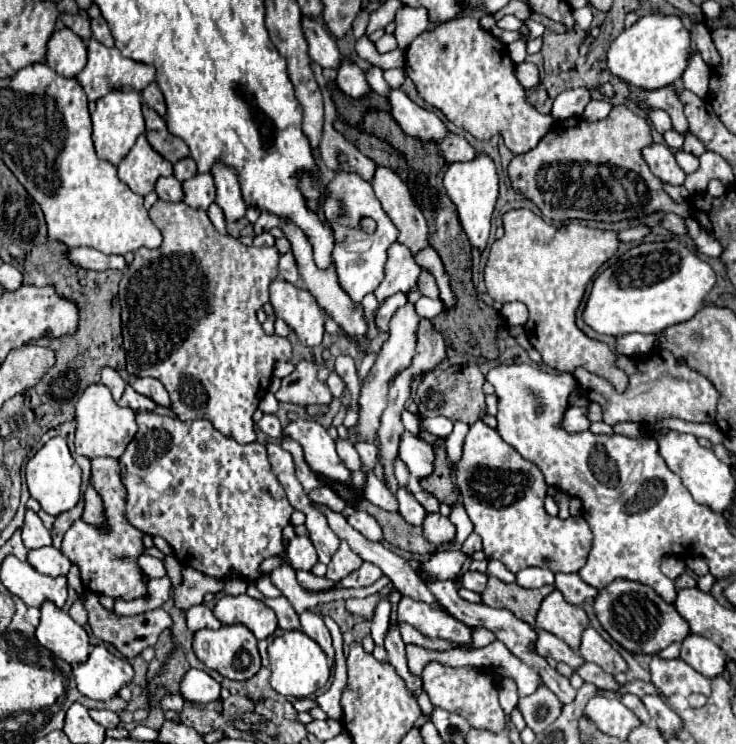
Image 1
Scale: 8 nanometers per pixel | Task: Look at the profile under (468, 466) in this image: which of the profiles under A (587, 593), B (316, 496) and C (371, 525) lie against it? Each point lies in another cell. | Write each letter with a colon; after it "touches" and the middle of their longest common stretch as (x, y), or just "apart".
A: touches (566, 572)
B: apart
C: apart

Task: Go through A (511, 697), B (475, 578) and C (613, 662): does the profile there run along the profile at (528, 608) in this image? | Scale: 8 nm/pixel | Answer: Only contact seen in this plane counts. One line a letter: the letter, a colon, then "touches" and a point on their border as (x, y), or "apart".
A: apart
B: touches (486, 585)
C: apart

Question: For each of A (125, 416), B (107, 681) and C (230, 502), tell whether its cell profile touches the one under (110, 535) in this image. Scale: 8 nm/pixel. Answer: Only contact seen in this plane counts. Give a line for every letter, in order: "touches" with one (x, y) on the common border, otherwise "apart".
A: touches (104, 456)
B: apart
C: touches (126, 500)

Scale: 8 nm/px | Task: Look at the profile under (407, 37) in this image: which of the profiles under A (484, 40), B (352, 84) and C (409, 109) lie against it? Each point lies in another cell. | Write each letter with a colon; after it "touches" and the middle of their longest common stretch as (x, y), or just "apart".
A: touches (416, 36)
B: apart
C: apart

